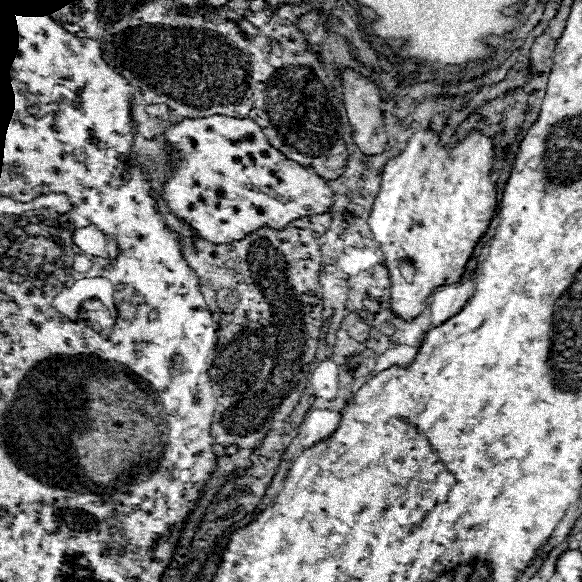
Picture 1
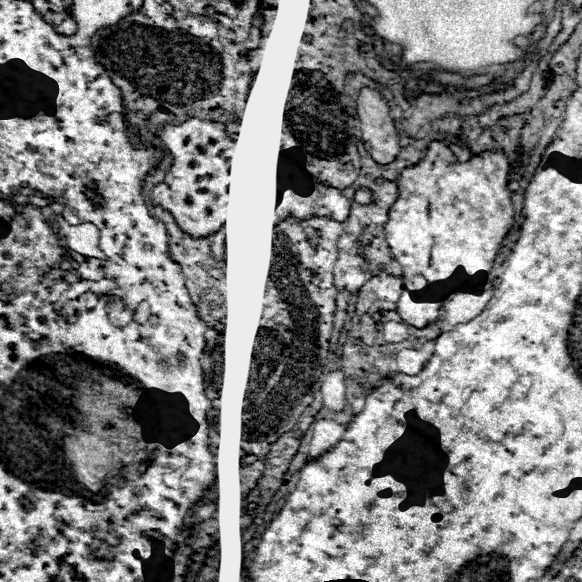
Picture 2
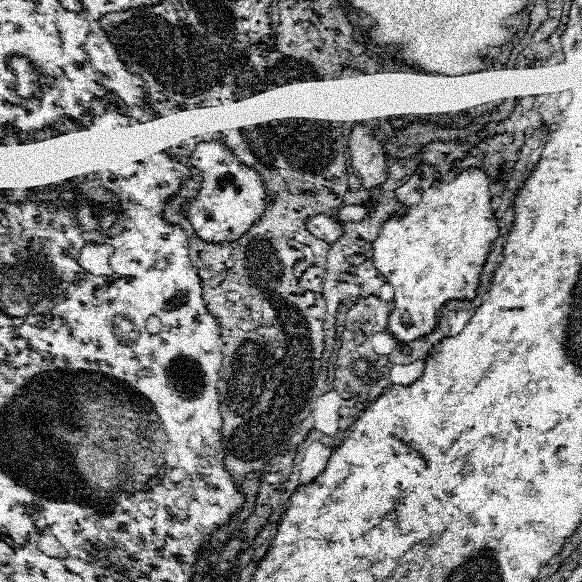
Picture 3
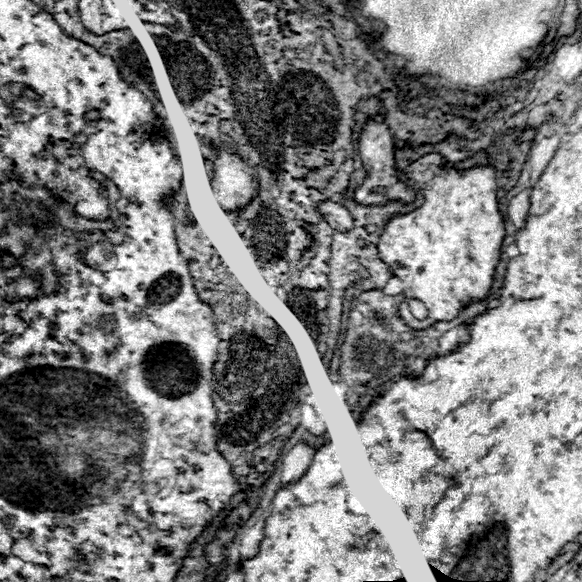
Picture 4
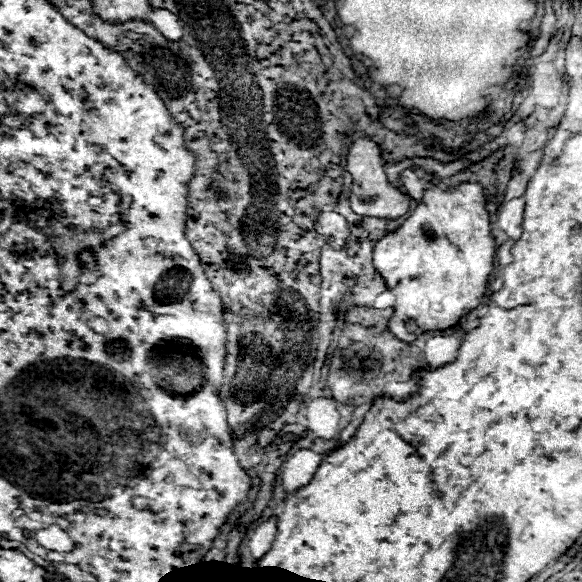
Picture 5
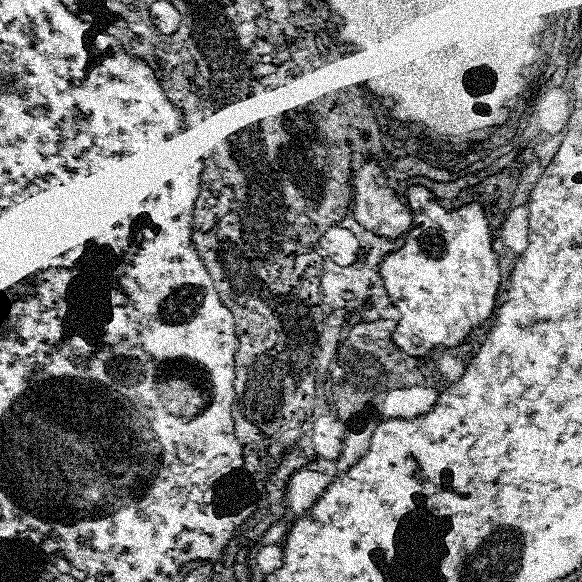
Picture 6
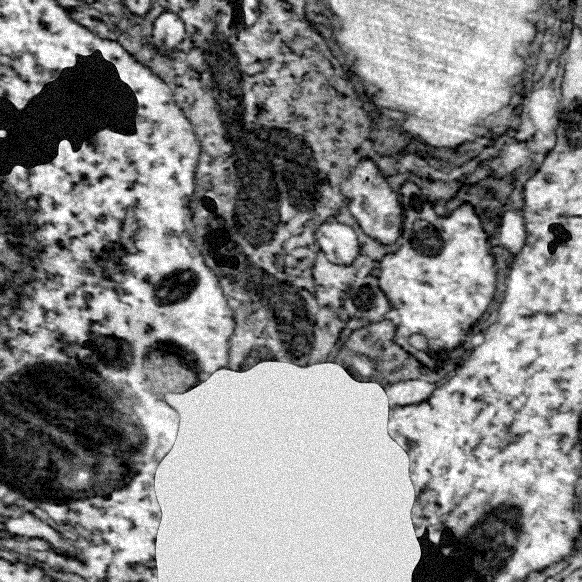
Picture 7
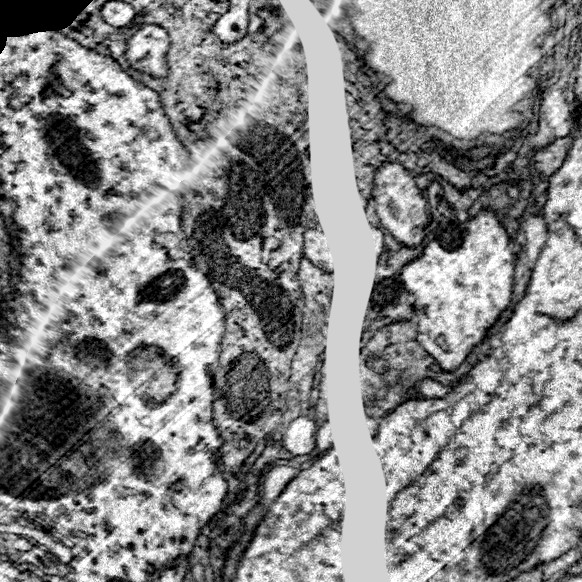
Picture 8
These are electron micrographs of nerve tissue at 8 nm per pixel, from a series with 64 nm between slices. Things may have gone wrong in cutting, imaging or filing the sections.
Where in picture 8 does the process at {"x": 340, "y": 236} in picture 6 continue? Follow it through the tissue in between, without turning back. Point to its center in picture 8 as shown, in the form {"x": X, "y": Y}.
{"x": 322, "y": 249}

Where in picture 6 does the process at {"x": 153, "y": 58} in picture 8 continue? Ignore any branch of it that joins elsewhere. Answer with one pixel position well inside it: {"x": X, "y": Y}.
{"x": 167, "y": 19}

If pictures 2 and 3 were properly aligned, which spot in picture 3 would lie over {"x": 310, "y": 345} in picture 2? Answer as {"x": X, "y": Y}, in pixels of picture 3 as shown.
{"x": 301, "y": 358}

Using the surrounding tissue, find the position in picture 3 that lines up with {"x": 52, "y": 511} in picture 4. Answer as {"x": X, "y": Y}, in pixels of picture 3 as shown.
{"x": 76, "y": 505}

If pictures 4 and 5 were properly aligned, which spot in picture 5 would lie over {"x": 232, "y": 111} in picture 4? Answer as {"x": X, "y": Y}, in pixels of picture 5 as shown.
{"x": 225, "y": 114}

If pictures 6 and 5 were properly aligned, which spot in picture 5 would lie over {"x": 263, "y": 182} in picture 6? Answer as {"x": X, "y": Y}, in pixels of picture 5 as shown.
{"x": 258, "y": 173}

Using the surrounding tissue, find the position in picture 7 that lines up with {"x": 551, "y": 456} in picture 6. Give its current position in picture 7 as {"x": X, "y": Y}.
{"x": 543, "y": 440}

